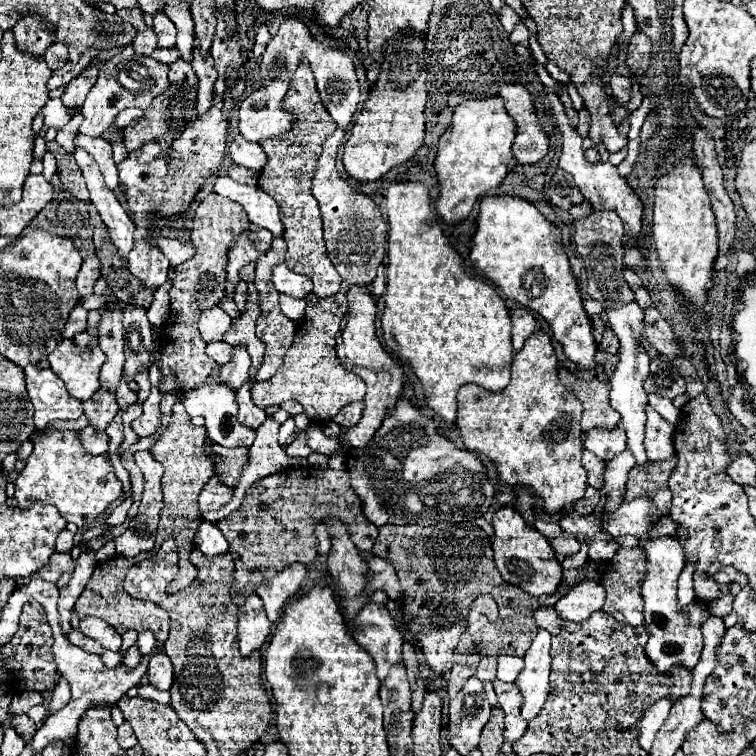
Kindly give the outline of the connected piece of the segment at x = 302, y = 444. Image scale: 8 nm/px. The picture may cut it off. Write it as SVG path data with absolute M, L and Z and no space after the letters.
M304 431L302 435L286 447L287 455L295 458L307 458L312 453L312 450L307 446L306 441L307 437Z

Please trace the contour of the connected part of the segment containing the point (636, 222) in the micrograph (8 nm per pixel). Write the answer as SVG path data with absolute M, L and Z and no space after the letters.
M546 89L546 97L548 97L548 103L554 103L554 117L552 117L552 121L554 121L554 125L558 125L558 131L562 133L562 141L564 141L562 153L560 153L560 163L558 163L560 169L568 171L568 173L574 177L576 187L578 187L580 193L592 203L594 209L598 209L598 211L600 211L600 209L616 209L616 213L620 215L620 219L622 219L622 223L624 223L624 229L626 229L624 239L626 239L626 235L638 237L638 235L640 235L640 227L642 227L642 225L640 225L640 219L642 219L642 201L640 201L638 195L634 195L634 191L628 187L626 179L618 175L618 171L616 171L614 165L610 165L608 161L606 161L606 163L604 163L604 161L588 163L586 155L582 153L582 135L580 135L574 127L570 127L560 97L558 97L552 89Z

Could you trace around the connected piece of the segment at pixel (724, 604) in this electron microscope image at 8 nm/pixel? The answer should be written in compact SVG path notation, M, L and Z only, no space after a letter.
M723 593L717 601L710 605L709 610L713 616L723 618L725 615L731 613L732 603L733 596L730 593Z

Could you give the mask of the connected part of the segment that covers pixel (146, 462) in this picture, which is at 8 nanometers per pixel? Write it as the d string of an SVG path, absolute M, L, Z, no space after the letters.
M136 451L134 453L136 465L142 469L144 475L144 495L140 501L138 517L130 521L128 531L114 539L116 553L124 557L136 557L142 551L152 551L156 539L158 517L162 509L162 475L164 467L160 461L152 457L150 451Z

